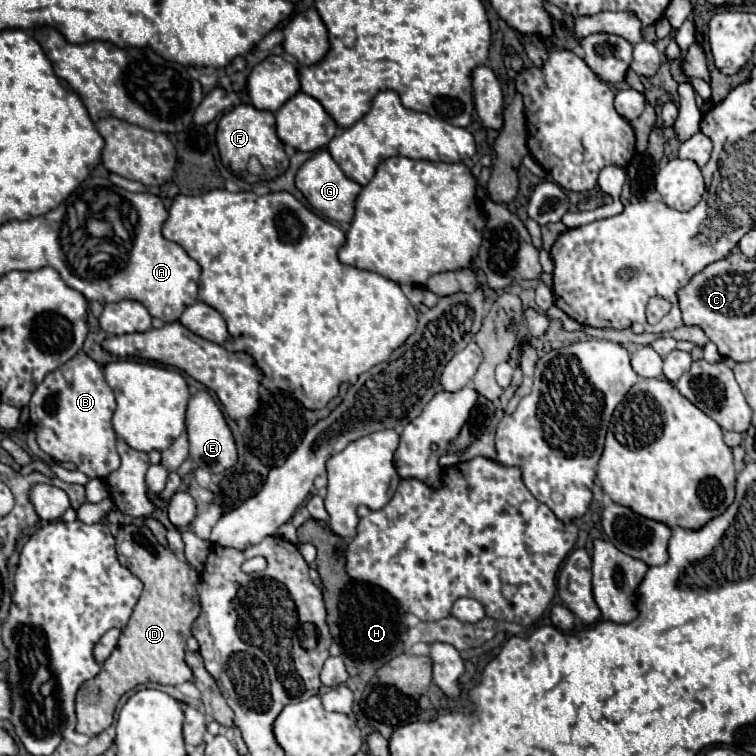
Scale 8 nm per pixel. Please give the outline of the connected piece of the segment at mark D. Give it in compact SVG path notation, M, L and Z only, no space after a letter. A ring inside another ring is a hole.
M131 523L119 529L117 535L117 557L119 561L143 583L143 593L133 609L133 615L123 629L115 651L103 663L103 669L97 677L85 681L79 687L75 711L77 711L77 731L83 735L99 735L113 723L113 713L117 701L129 689L143 683L161 683L161 685L179 685L191 681L193 673L185 663L185 643L191 637L191 625L197 619L199 595L197 583L199 577L181 561L171 549L159 545L155 535L143 523ZM123 541L131 541L135 545L135 553L131 557L121 555L119 547Z

